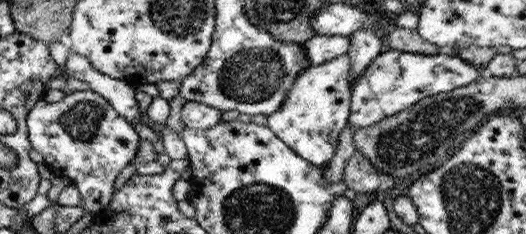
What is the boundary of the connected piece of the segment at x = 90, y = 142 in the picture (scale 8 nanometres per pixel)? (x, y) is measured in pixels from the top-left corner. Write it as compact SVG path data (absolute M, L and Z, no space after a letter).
M91 89L74 90L59 102L36 102L28 113L27 128L32 146L55 173L68 176L82 196L82 208L90 218L111 204L114 182L128 162L136 158L138 134L103 95Z

